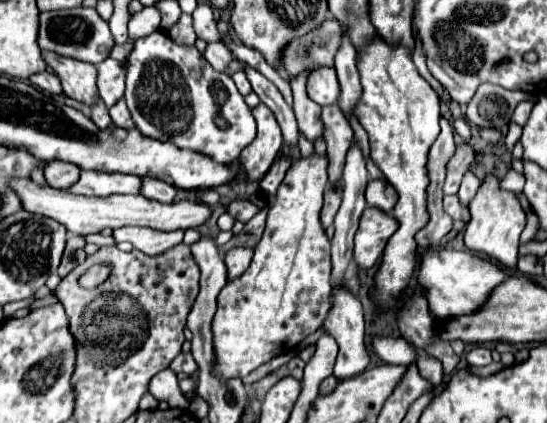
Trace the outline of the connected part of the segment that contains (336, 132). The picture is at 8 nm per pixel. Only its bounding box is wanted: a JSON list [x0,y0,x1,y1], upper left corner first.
[321,106,353,186]

